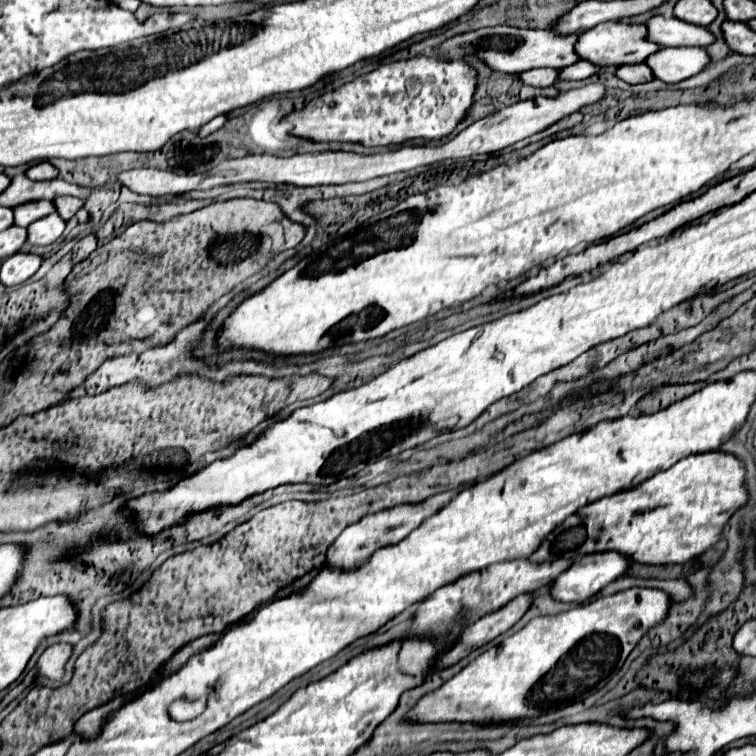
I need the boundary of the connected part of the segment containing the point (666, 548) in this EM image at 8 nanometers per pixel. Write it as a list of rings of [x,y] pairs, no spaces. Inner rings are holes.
[[[722,450],[694,454],[676,462],[670,470],[648,478],[638,488],[622,490],[614,496],[600,498],[584,506],[562,524],[562,538],[574,546],[570,556],[618,550],[630,556],[634,562],[642,564],[682,564],[702,556],[708,548],[712,548],[722,538],[722,530],[732,514],[742,508],[748,498],[746,466],[738,456]]]

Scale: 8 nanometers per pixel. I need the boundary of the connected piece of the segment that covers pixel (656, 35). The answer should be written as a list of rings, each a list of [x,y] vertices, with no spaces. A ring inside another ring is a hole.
[[[660,14],[652,16],[646,26],[648,26],[646,38],[660,46],[702,46],[704,48],[714,42],[714,36],[706,28],[692,26],[676,18],[664,18]]]

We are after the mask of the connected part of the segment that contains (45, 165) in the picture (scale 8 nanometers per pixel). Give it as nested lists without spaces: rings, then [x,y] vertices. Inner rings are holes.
[[[38,162],[26,170],[26,176],[30,180],[52,180],[58,176],[58,170],[50,162]]]

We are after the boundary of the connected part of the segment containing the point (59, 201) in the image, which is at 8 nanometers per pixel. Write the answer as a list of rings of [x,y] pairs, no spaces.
[[[58,196],[54,200],[54,206],[56,206],[56,212],[64,220],[70,220],[78,212],[78,208],[82,206],[82,200],[80,198],[74,198],[74,196]]]

